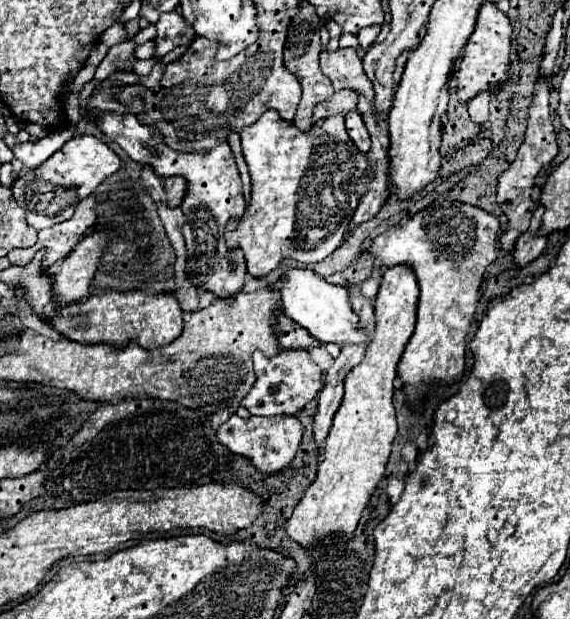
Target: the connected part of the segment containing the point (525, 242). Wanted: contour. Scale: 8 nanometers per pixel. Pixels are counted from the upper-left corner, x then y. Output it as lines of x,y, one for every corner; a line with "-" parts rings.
540,205
536,209
536,215
532,217
530,221
530,229
526,233
522,233
516,241
516,249
514,249
514,263
516,267
524,267
528,265
530,261
534,261
542,249
546,247
546,239
544,237
538,237
538,239
532,239
532,235
538,231
538,227
542,225
542,213
544,213
544,207

